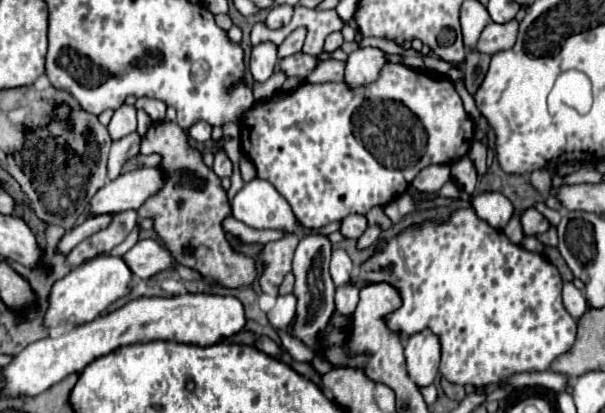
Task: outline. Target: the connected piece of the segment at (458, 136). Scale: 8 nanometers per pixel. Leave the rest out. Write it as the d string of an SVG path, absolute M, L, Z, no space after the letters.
M387 63L375 83L361 85L357 89L349 89L349 85L345 85L345 81L339 81L339 83L329 81L329 83L321 83L321 85L313 85L309 81L303 81L297 89L277 91L271 99L265 99L261 103L253 103L249 109L245 109L245 113L241 113L239 125L241 125L241 137L239 139L241 139L243 155L247 159L251 159L251 163L255 165L257 179L269 181L289 201L293 213L297 215L301 225L307 227L307 229L325 227L327 223L345 219L351 213L363 213L365 215L375 205L391 203L395 197L401 197L409 189L415 175L421 169L425 169L427 165L431 165L431 163L451 165L451 163L459 161L461 157L465 157L469 153L469 147L473 143L473 133L475 133L475 123L467 115L467 111L463 109L463 101L461 101L459 93L455 91L455 85L449 79L431 75L427 71L415 71L415 69L409 69L407 65L401 65L401 63L399 65Z

